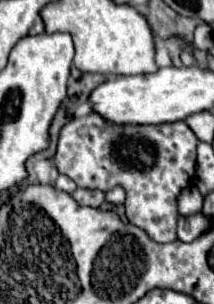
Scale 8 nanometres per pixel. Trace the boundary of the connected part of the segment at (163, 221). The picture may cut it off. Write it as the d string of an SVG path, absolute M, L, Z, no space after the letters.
M92 113L76 117L62 127L54 165L82 189L100 189L108 193L114 187L122 187L126 191L124 209L128 221L146 231L152 241L170 243L176 241L176 199L196 177L198 143L198 137L184 121L172 125L116 125Z

